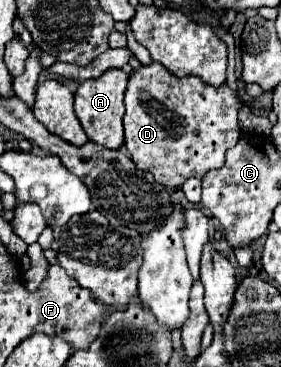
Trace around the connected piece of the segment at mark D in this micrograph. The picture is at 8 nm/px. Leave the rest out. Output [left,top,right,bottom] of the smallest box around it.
[124,63,242,187]

